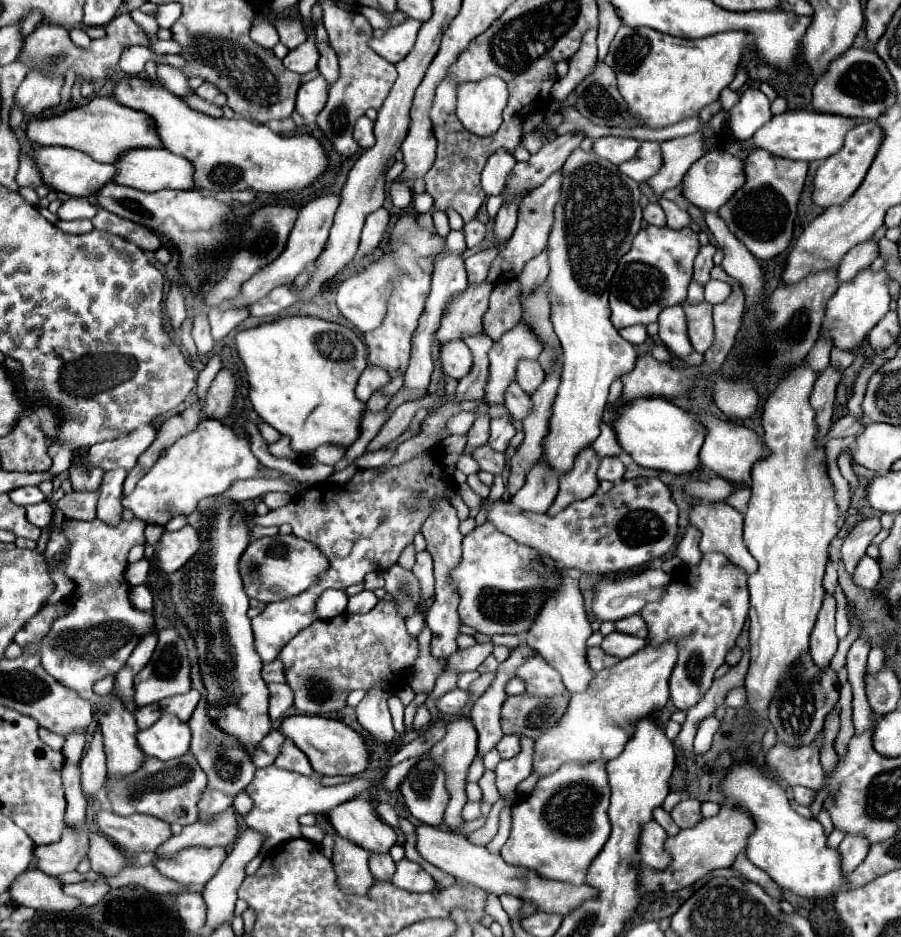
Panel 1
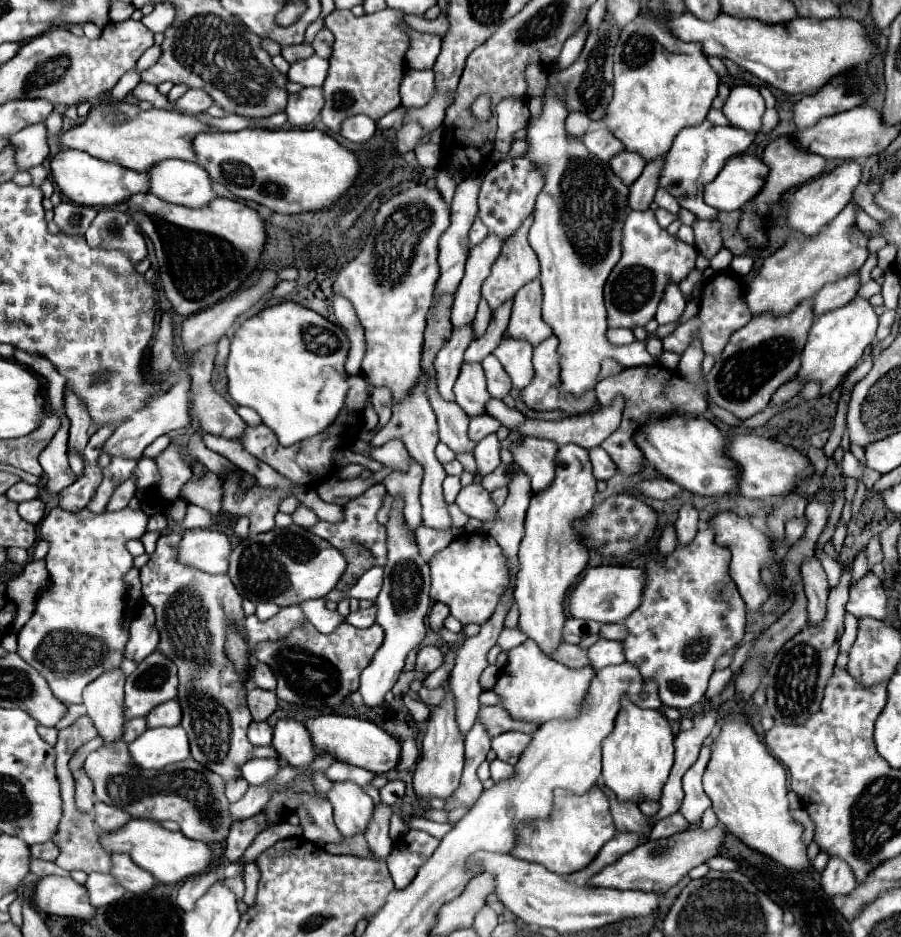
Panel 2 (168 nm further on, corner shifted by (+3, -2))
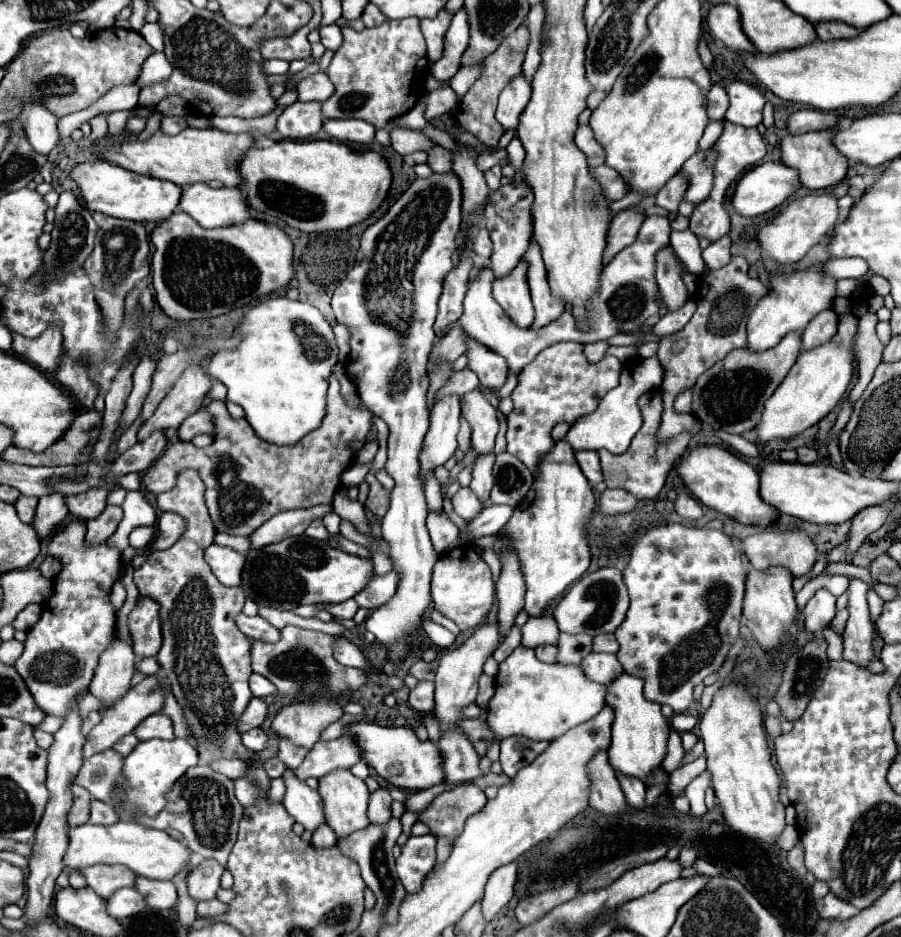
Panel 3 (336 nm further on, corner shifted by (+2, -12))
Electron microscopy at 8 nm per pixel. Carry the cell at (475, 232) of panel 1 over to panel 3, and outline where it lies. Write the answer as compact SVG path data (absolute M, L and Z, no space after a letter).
M481 227L479 233L475 235L475 239L473 239L473 249L475 249L475 253L477 253L479 257L483 257L483 259L489 259L489 257L491 257L493 245L491 245L491 239L489 239L489 233L487 233L485 227Z

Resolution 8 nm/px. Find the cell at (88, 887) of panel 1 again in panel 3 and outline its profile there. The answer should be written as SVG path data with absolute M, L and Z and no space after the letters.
M135 887L119 889L113 897L107 899L107 911L117 919L127 919L147 909L145 897Z

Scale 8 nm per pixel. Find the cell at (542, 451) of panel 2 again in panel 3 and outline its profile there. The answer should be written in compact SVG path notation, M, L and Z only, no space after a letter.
M555 343L543 349L535 361L519 373L519 385L511 395L515 407L507 417L507 451L535 471L539 457L553 447L553 425L561 421L575 423L579 417L593 413L603 395L619 385L621 369L623 363L611 355L605 355L597 363L589 363L583 355L581 343Z

